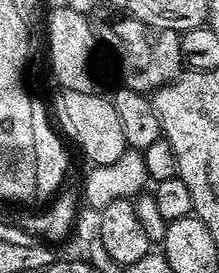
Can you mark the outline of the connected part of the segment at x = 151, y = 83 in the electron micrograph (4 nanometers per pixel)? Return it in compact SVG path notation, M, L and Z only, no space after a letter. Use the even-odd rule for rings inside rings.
M121 17L109 27L109 47L117 54L120 82L135 91L155 93L182 74L181 36L171 29L159 29L132 17Z

